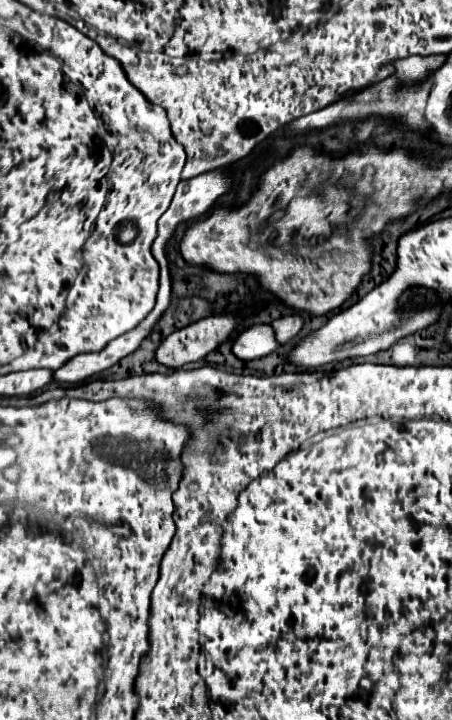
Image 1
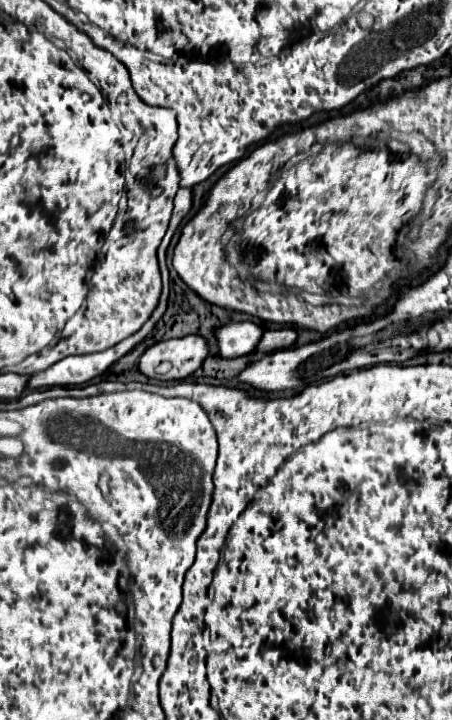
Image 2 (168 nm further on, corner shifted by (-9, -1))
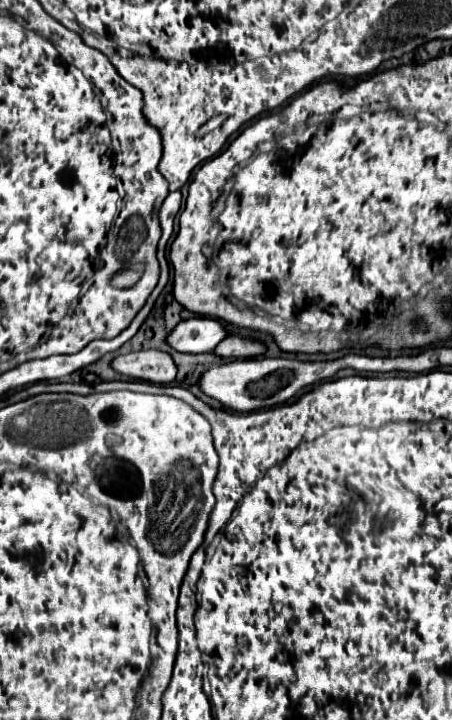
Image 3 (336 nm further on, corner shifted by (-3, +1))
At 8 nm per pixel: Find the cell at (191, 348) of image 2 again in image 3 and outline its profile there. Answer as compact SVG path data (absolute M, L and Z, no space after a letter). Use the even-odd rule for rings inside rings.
M141 350L115 356L111 360L111 368L123 376L155 384L169 384L177 374L177 366L173 364L171 356L159 350Z

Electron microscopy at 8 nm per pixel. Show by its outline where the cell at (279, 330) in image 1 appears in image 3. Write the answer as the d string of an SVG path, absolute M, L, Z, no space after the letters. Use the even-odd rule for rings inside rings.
M229 336L213 350L213 354L219 358L253 358L253 356L263 354L263 350L265 346L261 342L251 342L239 336Z

